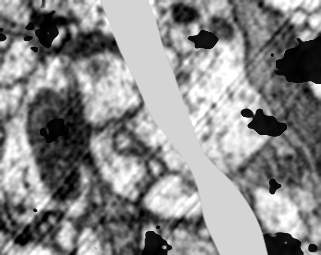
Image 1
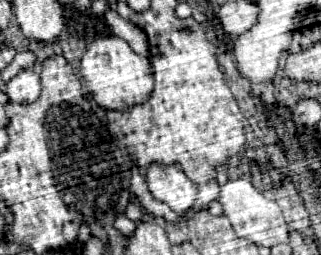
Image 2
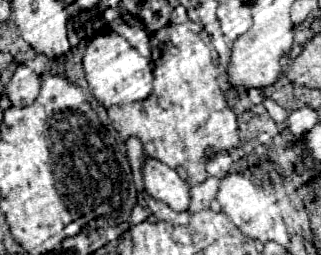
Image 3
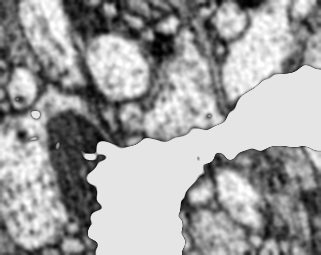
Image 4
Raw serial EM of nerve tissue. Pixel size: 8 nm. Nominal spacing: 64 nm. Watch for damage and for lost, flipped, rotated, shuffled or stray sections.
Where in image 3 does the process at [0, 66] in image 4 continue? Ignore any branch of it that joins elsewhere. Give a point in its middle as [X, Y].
[0, 63]

